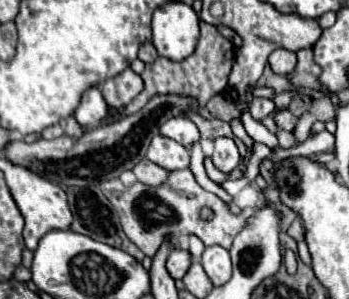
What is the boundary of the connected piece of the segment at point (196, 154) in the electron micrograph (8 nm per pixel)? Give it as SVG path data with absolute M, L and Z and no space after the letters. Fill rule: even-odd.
M195 142L193 148L191 148L191 172L195 174L197 182L199 182L205 190L215 192L219 198L223 198L223 200L229 202L231 196L227 196L227 192L223 192L215 182L211 182L211 180L207 178L207 174L205 174L205 170L203 170L203 158L205 158L205 154L203 154L203 150L201 150L201 144Z

